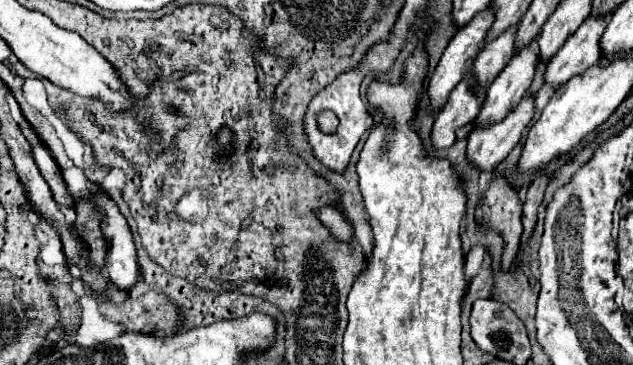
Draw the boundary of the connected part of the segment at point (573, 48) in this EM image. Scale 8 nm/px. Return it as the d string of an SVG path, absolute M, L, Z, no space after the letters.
M586 19L578 31L564 43L564 47L546 65L544 85L552 89L564 87L568 79L582 75L600 57L600 35L604 33L604 19Z

